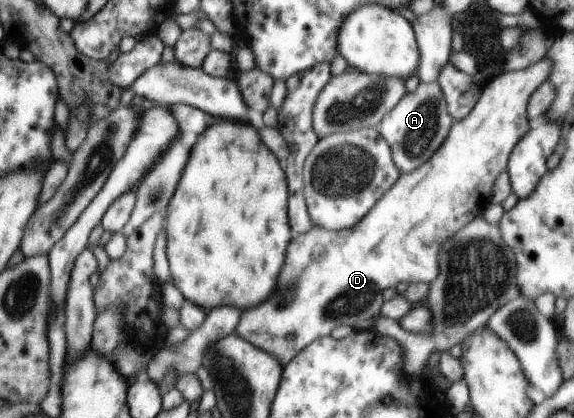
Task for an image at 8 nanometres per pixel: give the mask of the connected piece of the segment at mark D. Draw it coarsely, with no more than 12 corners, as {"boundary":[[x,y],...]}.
{"boundary":[[545,59],[502,72],[348,230],[288,247],[233,333],[286,365],[384,289],[430,284],[530,129]]}

